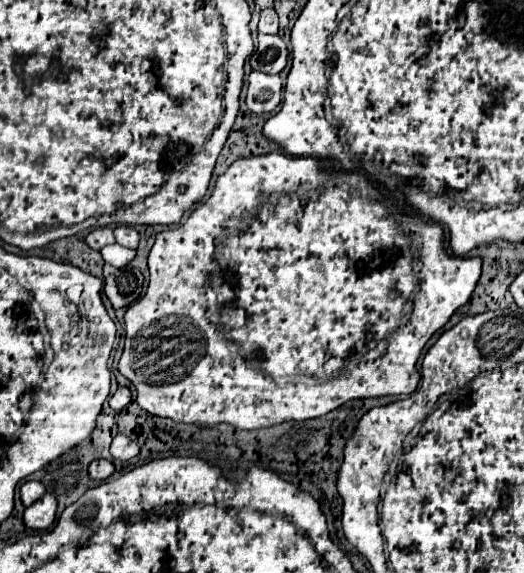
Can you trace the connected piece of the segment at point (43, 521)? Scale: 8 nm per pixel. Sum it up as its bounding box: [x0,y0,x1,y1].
[24,492,58,530]

